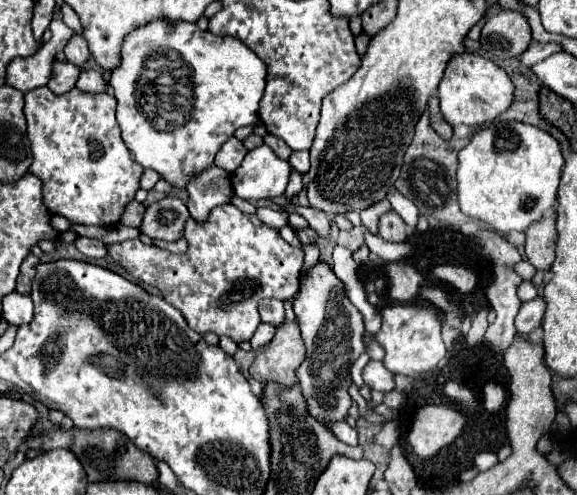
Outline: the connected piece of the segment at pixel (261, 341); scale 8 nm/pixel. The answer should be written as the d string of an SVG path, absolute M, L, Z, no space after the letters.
M261 322L261 324L259 324L259 328L255 330L253 338L249 340L249 342L251 342L251 348L253 348L253 350L259 350L259 348L267 346L267 344L269 344L269 340L273 338L273 334L275 334L275 332L277 332L277 328L273 328L273 326L269 326L269 324Z

